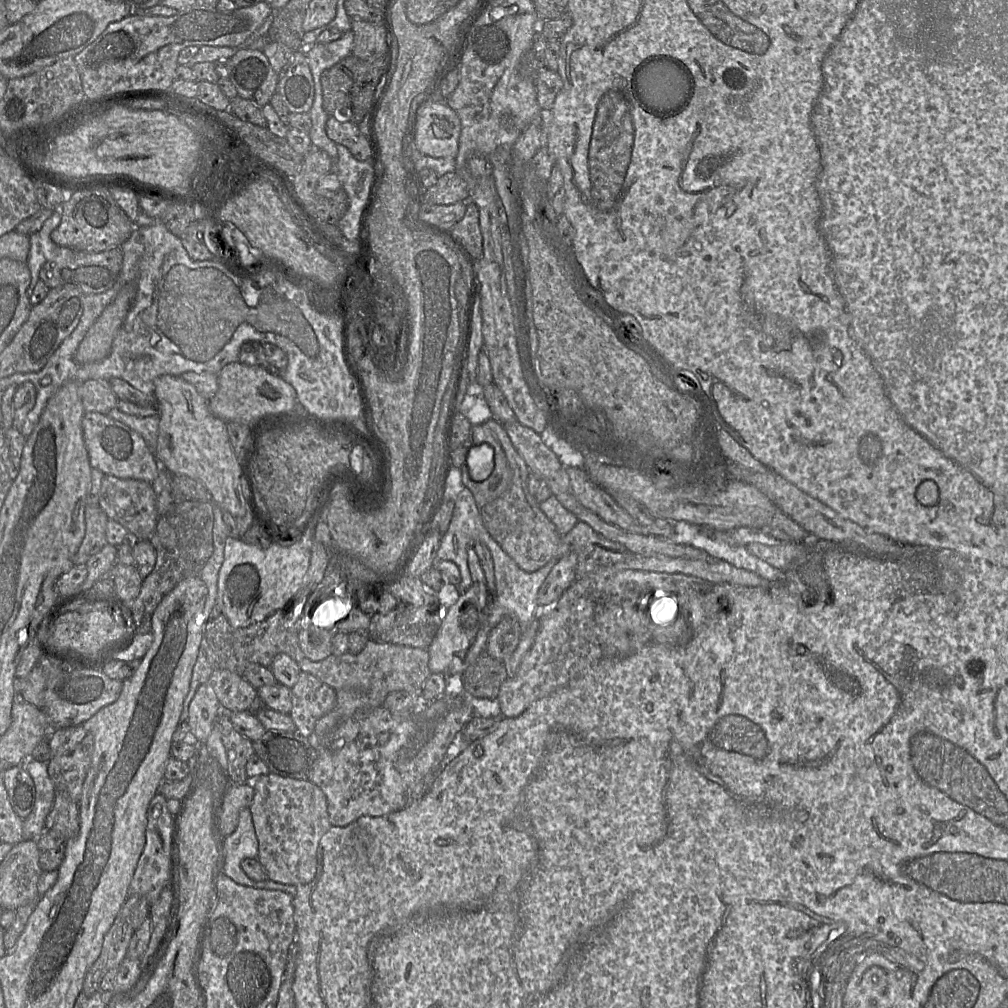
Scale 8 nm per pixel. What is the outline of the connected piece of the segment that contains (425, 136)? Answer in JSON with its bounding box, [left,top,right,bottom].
[413,102,461,158]

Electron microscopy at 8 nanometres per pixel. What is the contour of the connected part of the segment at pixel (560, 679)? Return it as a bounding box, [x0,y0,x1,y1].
[497,555,770,718]

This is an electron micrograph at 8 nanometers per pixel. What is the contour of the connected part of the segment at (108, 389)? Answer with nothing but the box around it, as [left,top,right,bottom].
[78,380,118,415]

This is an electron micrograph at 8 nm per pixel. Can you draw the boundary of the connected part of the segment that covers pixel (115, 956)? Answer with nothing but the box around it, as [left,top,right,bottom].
[83,915,135,995]

